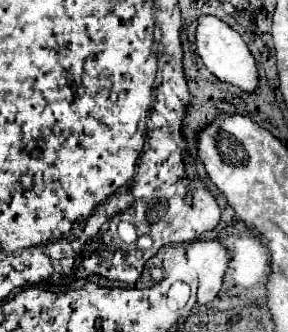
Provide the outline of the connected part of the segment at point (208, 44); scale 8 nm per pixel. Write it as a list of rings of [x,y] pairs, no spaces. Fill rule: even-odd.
[[[200,16],[198,28],[196,28],[196,50],[202,58],[204,66],[222,82],[228,82],[232,86],[238,86],[244,92],[252,92],[256,88],[256,62],[250,54],[246,42],[240,38],[236,30],[232,30],[226,22],[222,22],[216,16]]]

